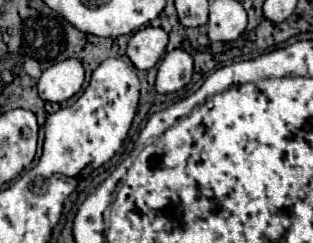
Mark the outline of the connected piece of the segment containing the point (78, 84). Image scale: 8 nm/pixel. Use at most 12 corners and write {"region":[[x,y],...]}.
{"region":[[80,60],[42,72],[38,94],[48,102],[72,98],[84,84]]}

